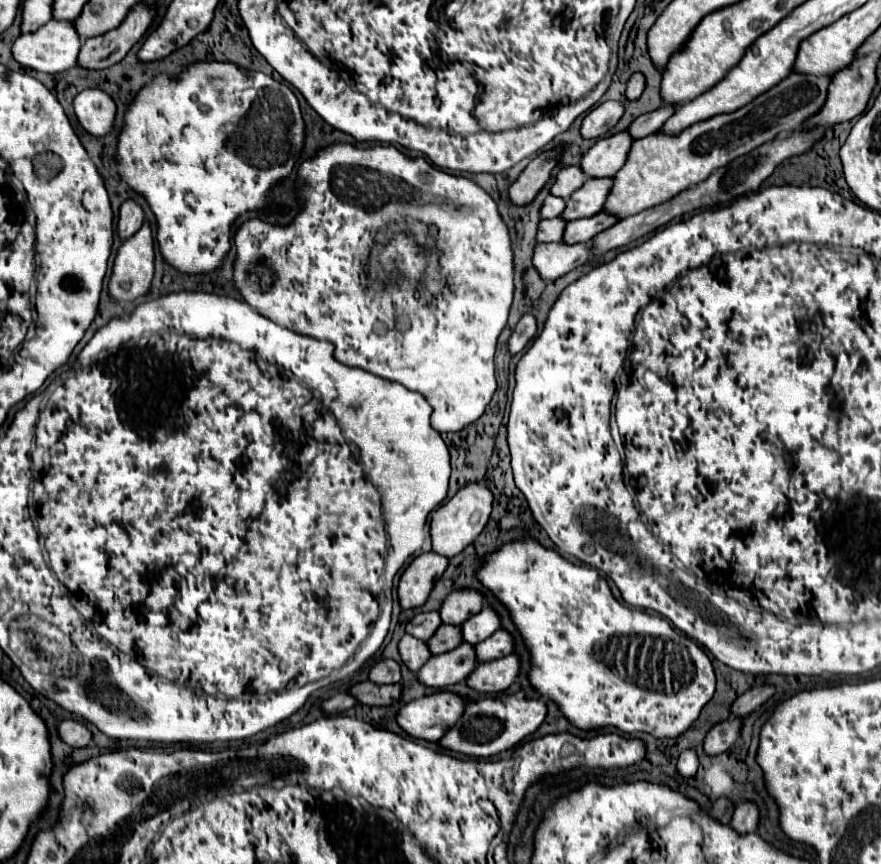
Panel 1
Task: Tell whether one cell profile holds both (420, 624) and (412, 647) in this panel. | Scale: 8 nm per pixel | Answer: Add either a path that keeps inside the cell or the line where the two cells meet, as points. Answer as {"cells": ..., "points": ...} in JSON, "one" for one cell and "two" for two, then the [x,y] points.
{"cells":"two","points":[[403,632],[413,634],[416,638],[421,638],[427,641]]}

